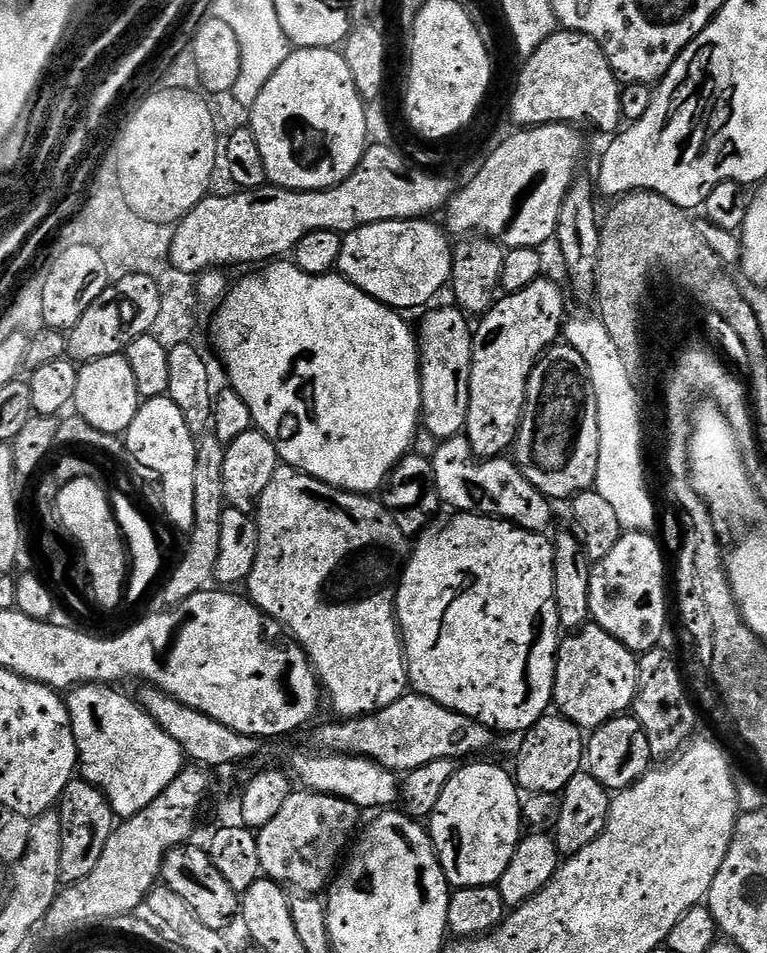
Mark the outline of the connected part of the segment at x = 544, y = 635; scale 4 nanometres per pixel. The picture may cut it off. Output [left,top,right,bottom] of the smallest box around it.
[396,512,562,734]

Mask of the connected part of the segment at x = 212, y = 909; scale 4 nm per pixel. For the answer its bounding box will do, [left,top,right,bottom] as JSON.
[160,842,241,932]

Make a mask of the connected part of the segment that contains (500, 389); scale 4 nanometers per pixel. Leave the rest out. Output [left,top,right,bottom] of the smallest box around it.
[464,278,566,459]

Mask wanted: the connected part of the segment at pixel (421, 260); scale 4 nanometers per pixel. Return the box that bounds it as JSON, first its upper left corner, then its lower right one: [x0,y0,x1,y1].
[336,218,454,310]

